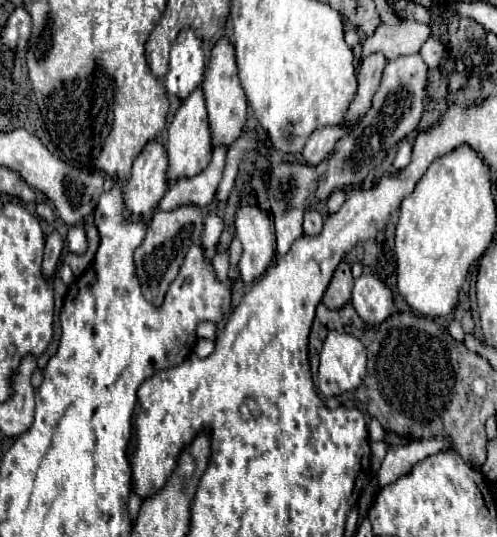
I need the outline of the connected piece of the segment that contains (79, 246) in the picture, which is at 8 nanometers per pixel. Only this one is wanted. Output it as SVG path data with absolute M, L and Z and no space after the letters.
M77 224L71 226L65 238L67 250L75 252L75 254L83 254L87 250L87 232L85 232L85 224Z

